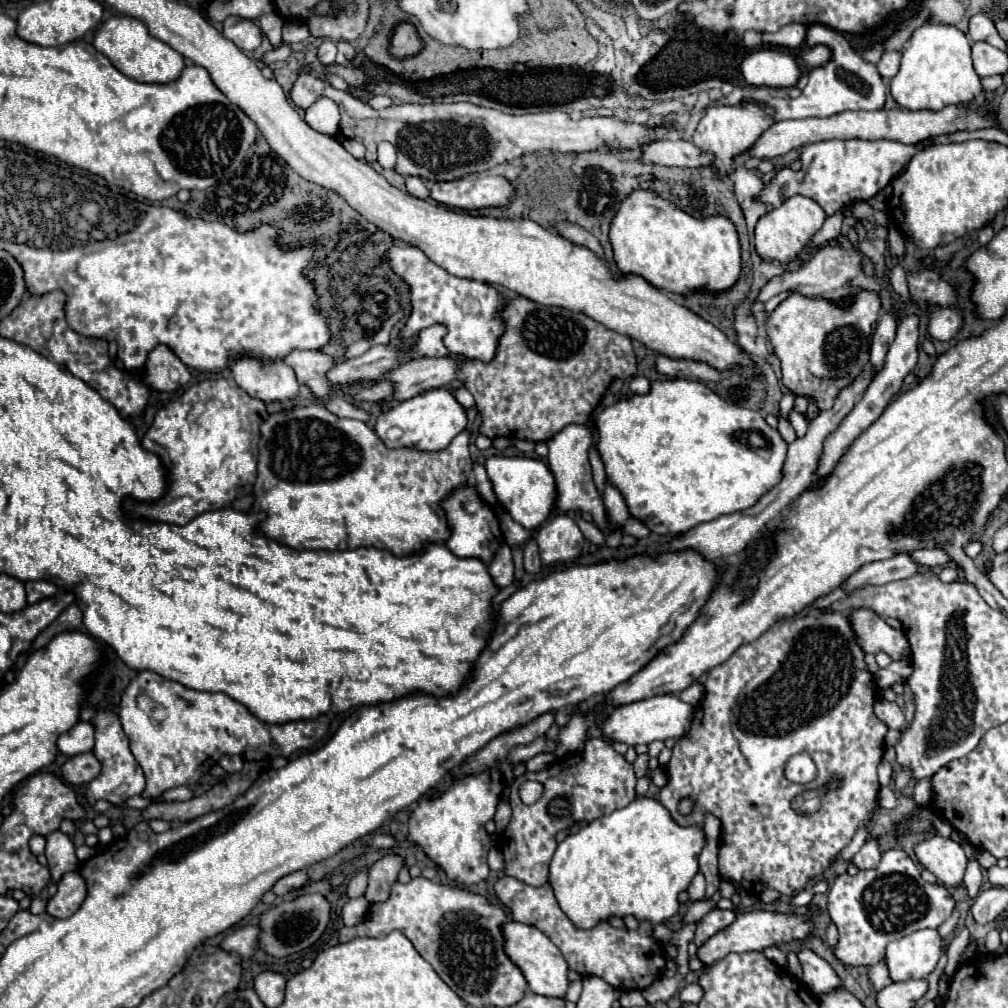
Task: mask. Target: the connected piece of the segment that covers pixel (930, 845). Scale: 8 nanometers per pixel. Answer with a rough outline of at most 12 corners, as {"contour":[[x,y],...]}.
{"contour":[[933,835],[915,845],[919,863],[947,887],[963,885],[967,855]]}

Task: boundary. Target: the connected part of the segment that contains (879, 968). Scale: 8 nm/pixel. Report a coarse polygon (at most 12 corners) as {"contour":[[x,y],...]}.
{"contour":[[885,961],[867,969],[873,991],[893,983]]}

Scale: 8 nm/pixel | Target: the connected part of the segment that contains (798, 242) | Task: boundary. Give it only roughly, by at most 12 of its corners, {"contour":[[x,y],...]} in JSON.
{"contour":[[793,195],[755,225],[763,259],[789,263],[821,229],[825,211]]}

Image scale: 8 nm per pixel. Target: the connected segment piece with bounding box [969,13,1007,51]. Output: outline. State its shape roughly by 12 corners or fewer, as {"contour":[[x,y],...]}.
{"contour":[[977,13],[969,21],[969,37],[1007,49],[993,19]]}

